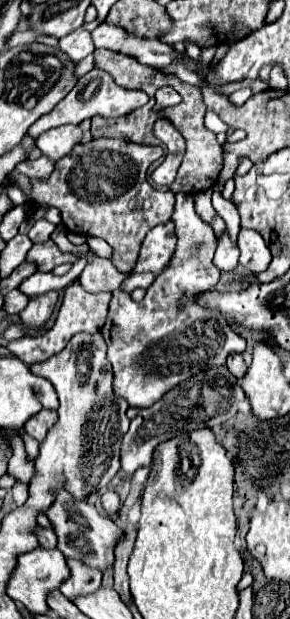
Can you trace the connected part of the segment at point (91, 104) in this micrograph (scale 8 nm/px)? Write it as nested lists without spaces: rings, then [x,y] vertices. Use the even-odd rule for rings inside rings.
[[[92,69],[88,71],[84,77],[78,79],[78,83],[74,85],[74,89],[56,105],[54,111],[42,115],[32,127],[30,127],[30,135],[36,139],[40,133],[52,129],[52,127],[60,127],[66,123],[78,125],[84,119],[90,119],[94,115],[102,115],[102,117],[122,117],[126,113],[132,113],[134,109],[142,107],[148,103],[148,95],[140,89],[124,89],[120,85],[114,83],[114,79],[100,69]]]

